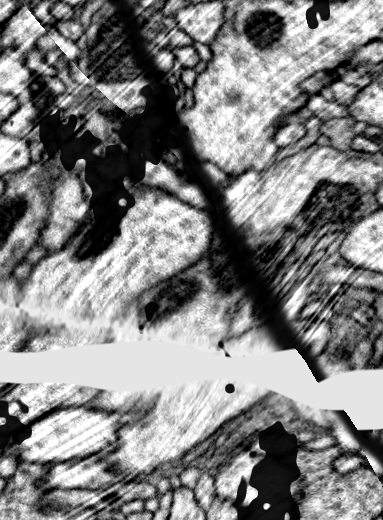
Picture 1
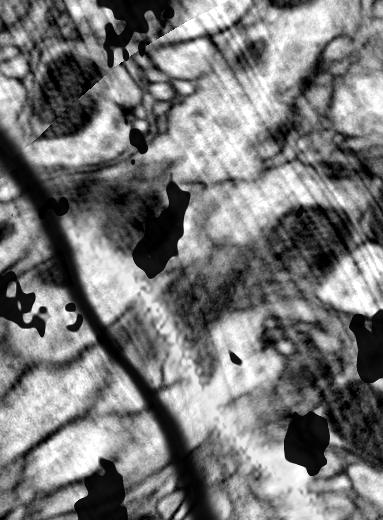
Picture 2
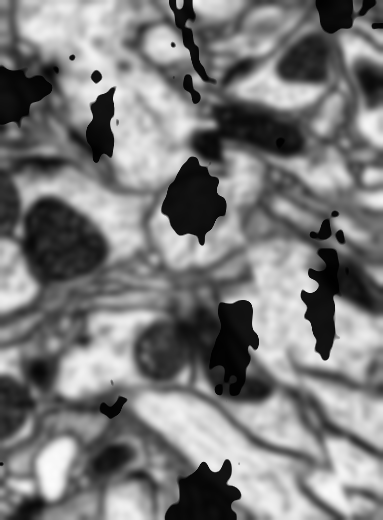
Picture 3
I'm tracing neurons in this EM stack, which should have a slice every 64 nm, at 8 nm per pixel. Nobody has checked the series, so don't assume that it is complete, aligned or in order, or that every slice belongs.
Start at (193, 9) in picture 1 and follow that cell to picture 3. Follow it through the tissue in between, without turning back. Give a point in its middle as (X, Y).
(163, 44)

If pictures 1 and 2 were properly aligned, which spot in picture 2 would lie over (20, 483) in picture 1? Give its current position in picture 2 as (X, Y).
(40, 507)

